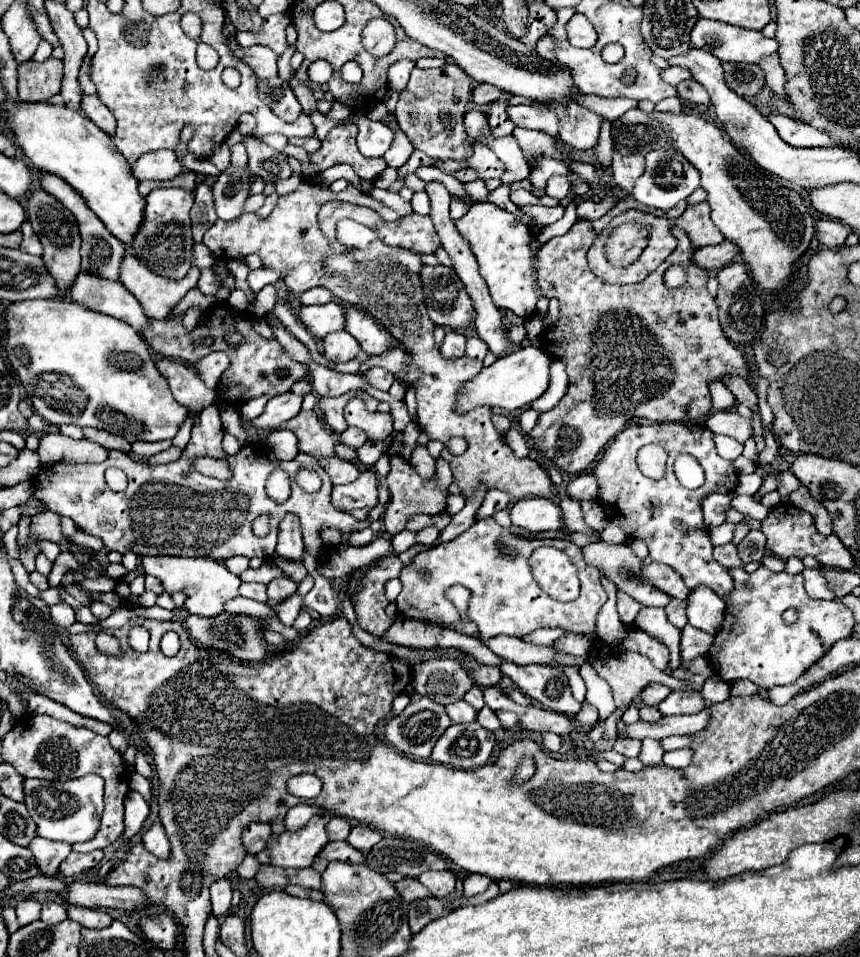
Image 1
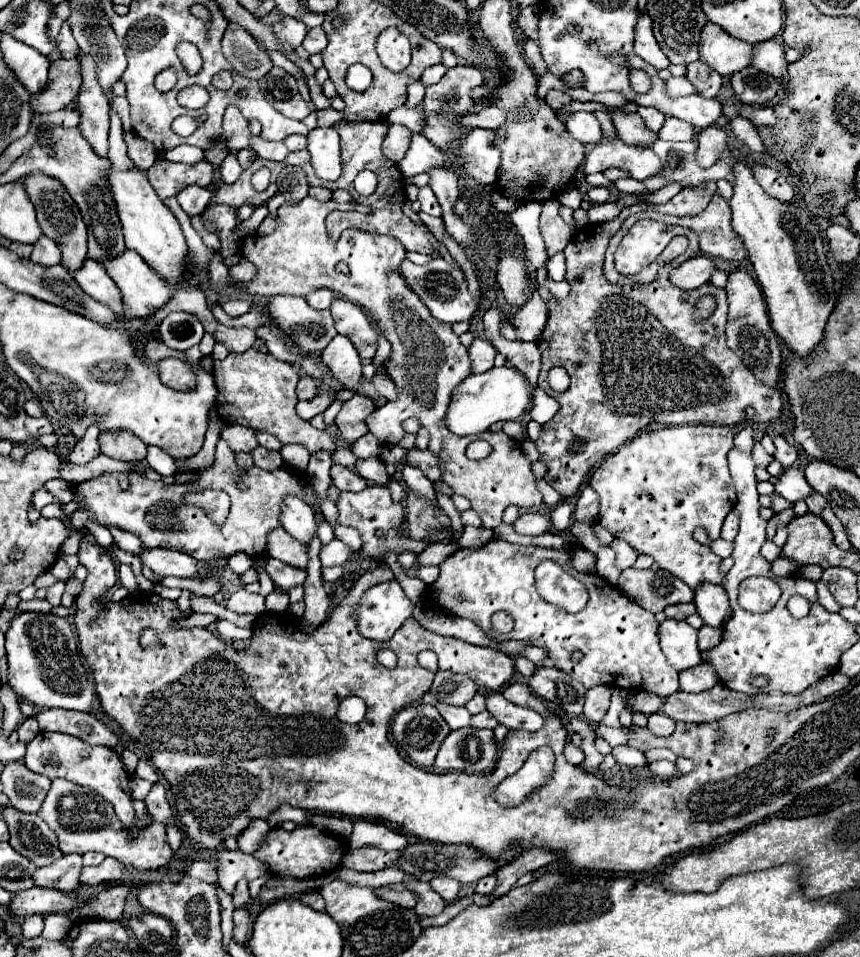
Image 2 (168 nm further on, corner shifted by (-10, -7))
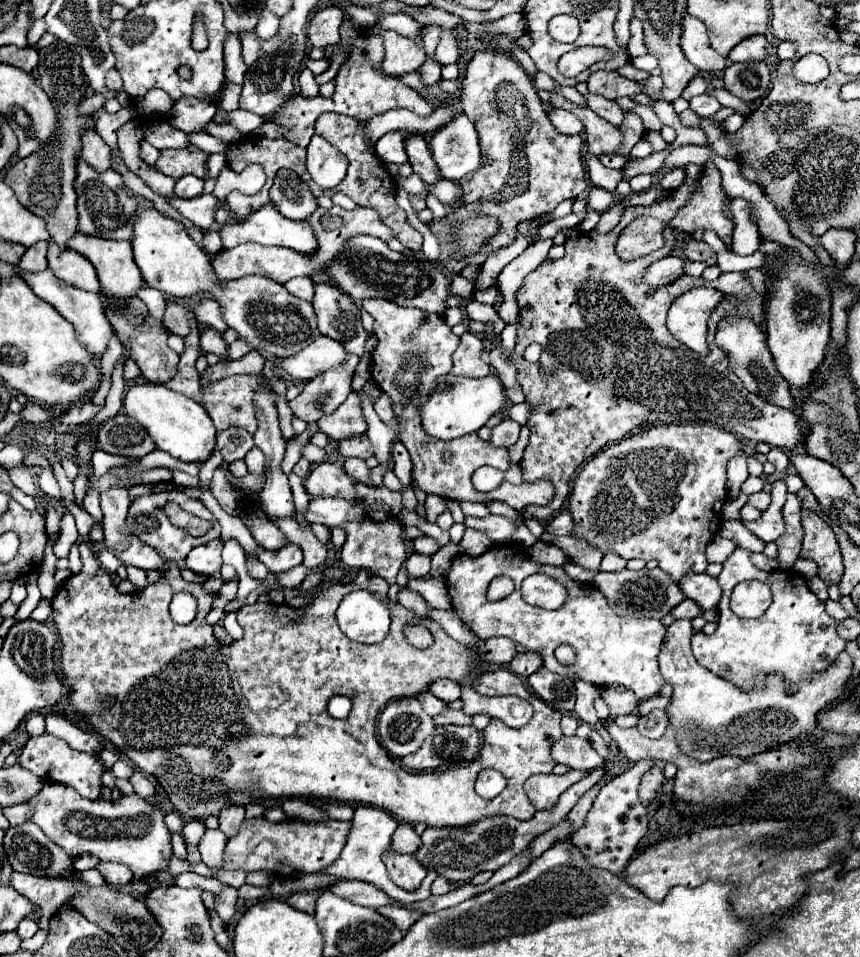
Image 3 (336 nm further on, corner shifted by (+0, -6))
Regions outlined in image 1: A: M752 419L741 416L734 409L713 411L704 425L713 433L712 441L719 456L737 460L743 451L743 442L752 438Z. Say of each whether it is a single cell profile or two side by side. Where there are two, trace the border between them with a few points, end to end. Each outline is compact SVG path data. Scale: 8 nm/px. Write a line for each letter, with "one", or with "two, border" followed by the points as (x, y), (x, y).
A: two, border (713, 434), (724, 434), (742, 443)

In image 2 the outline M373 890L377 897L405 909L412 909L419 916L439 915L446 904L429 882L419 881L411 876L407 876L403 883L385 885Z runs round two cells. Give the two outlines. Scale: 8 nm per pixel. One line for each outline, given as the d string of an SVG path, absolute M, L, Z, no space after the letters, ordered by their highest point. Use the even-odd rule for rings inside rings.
M407 876L403 882L406 889L409 889L416 896L414 912L419 916L439 915L444 910L445 901L432 889L429 882L419 881L419 879Z
M395 883L394 885L385 885L374 890L377 897L399 905L405 909L414 909L416 905L416 896L409 889L406 889L403 883Z

